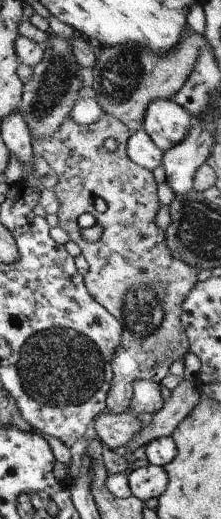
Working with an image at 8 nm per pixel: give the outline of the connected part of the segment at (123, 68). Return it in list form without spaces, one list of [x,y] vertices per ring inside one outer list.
[[[187,27],[177,46],[167,54],[159,56],[146,46],[124,42],[117,46],[99,47],[94,65],[91,67],[94,99],[102,111],[119,119],[132,132],[141,128],[144,110],[153,99],[172,97],[186,81],[197,60],[205,37]]]

